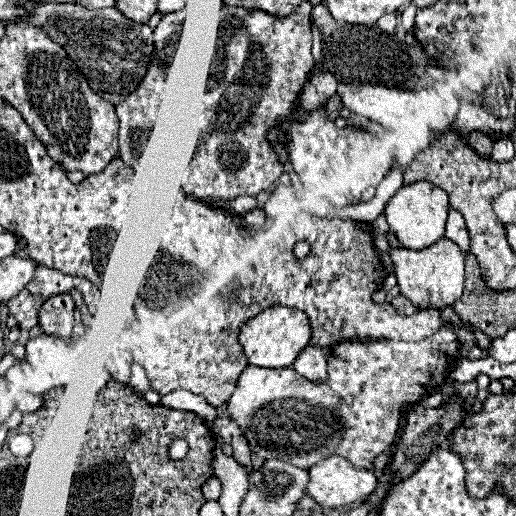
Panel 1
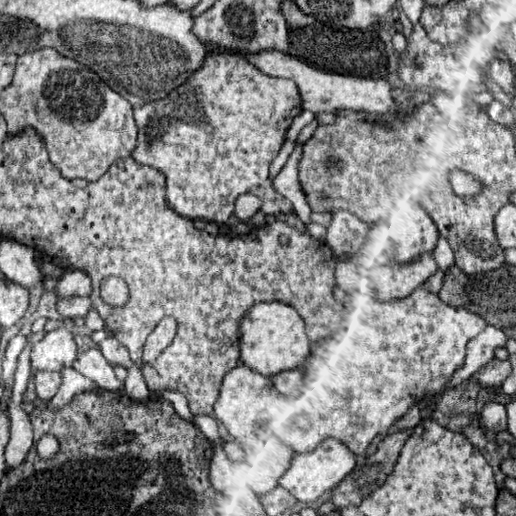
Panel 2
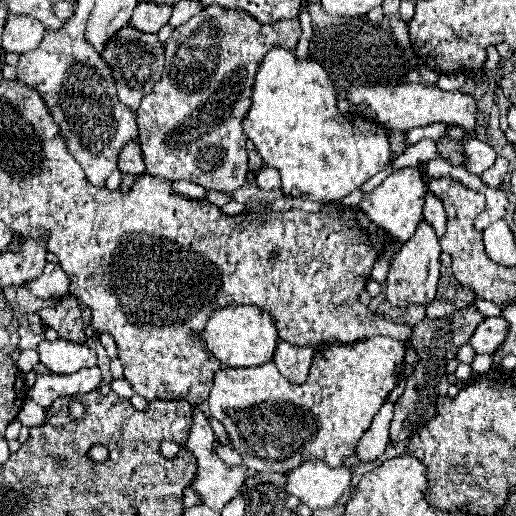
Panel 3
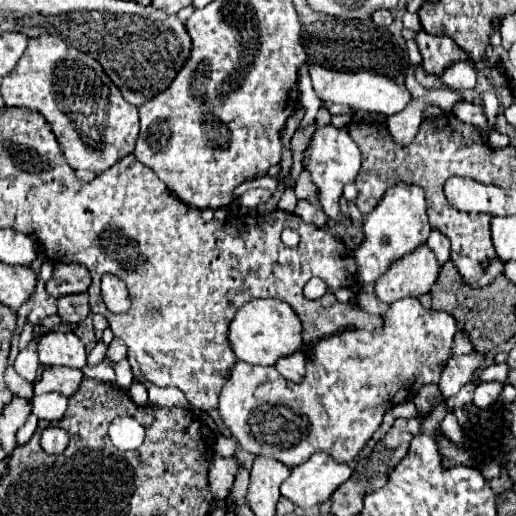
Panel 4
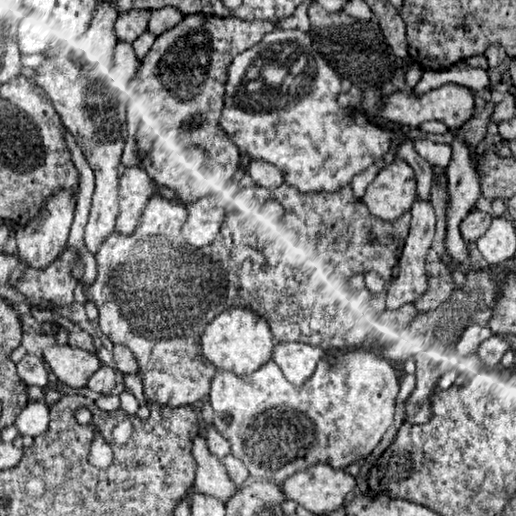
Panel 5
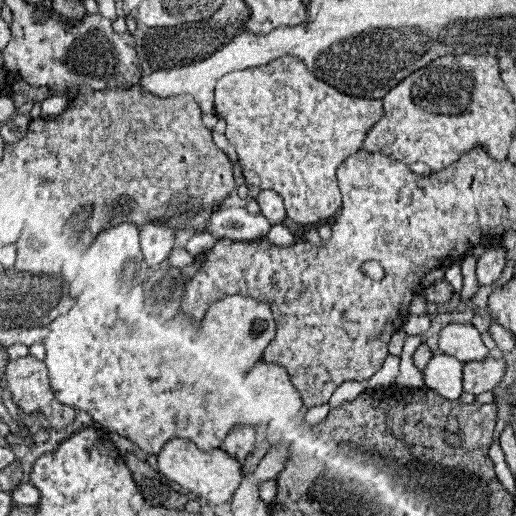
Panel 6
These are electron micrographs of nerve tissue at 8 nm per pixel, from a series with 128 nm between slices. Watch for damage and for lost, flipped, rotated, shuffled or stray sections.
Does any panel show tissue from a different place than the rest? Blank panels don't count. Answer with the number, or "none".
none

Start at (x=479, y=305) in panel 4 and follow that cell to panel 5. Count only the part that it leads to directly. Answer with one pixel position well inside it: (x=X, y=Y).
(x=441, y=283)

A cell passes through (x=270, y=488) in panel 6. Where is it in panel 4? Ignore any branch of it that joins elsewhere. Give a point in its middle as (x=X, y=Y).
(x=267, y=475)

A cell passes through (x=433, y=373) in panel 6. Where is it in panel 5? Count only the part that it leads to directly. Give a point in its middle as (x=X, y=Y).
(x=33, y=420)

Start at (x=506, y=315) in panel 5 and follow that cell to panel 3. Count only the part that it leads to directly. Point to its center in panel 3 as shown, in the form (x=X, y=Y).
(x=472, y=267)

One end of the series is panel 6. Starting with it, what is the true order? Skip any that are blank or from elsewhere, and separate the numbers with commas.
6, 2, 4, 1, 3, 5

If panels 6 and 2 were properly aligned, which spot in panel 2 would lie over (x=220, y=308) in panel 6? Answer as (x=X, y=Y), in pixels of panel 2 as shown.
(x=295, y=311)

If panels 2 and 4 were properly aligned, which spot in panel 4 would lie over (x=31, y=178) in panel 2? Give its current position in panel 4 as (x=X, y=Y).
(x=36, y=171)

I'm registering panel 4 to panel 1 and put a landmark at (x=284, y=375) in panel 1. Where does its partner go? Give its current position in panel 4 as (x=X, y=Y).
(x=267, y=375)

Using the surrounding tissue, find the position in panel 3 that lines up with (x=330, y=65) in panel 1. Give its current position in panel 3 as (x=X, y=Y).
(x=318, y=57)

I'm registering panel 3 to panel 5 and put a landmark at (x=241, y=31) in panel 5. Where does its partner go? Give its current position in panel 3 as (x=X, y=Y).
(x=245, y=34)

